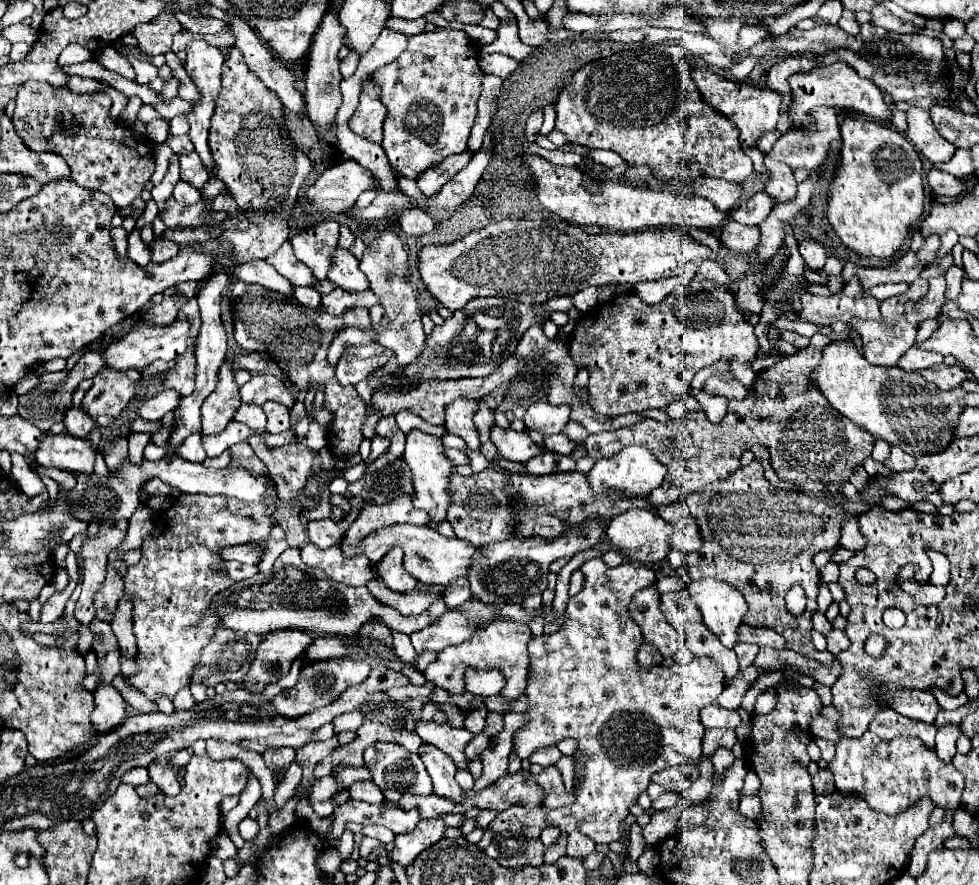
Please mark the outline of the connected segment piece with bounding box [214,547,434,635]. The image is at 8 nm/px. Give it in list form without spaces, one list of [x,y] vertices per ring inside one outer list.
[[[288,547],[274,563],[270,573],[256,573],[250,579],[236,581],[214,597],[214,609],[222,617],[224,629],[266,635],[278,629],[304,629],[318,635],[354,635],[366,621],[382,619],[392,631],[412,635],[414,631],[432,625],[428,613],[404,617],[388,605],[378,605],[366,585],[352,587],[330,579],[322,569],[310,567],[300,559],[300,551]]]

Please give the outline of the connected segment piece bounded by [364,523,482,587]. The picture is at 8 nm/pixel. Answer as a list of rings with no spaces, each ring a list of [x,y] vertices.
[[[390,525],[386,529],[380,529],[378,533],[372,533],[370,537],[366,537],[364,541],[364,555],[372,561],[378,563],[382,559],[382,555],[386,551],[390,551],[392,547],[400,547],[404,551],[404,567],[422,583],[426,585],[438,585],[438,587],[446,587],[452,579],[456,577],[466,577],[466,573],[470,571],[470,565],[474,565],[474,555],[478,551],[482,551],[482,547],[458,539],[458,537],[442,537],[438,531],[428,529],[426,525],[416,527],[416,525]]]

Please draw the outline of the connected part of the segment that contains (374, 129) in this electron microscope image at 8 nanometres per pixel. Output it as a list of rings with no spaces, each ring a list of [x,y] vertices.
[[[368,79],[362,83],[360,105],[350,117],[348,125],[354,133],[372,139],[374,143],[382,141],[382,121],[386,117],[386,107],[380,101],[380,87]]]

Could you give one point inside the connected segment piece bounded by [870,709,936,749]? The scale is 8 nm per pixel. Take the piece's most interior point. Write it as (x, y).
(886, 724)

